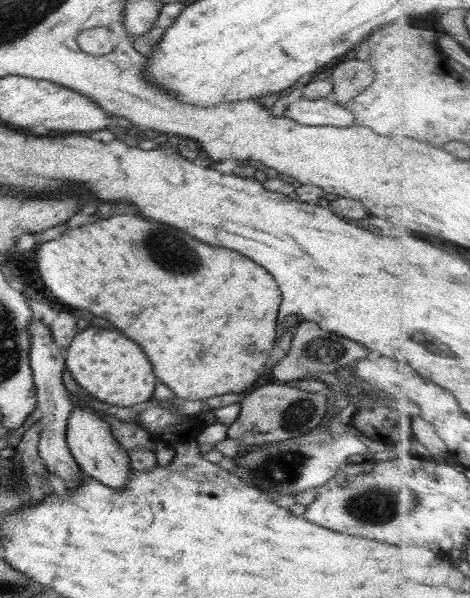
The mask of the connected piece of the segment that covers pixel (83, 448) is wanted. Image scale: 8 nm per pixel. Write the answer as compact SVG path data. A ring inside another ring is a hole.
M76 406L70 415L66 429L67 443L77 462L79 468L85 476L95 478L98 482L104 483L104 486L112 488L124 488L128 484L131 473L130 459L127 450L112 436L110 425L94 414L93 408L84 408Z

